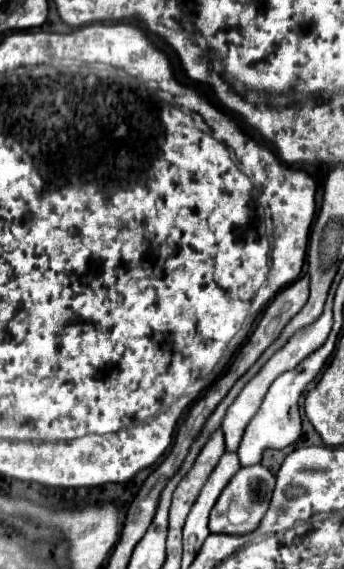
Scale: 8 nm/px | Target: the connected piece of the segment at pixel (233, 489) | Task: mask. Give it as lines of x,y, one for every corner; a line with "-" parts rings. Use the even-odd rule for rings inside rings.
262,464
240,468
238,474
232,478
232,482
226,486
226,490
220,494
216,506
212,508
210,532
212,534
250,534
254,532
270,506
274,482
276,482
274,474
268,468
264,468

